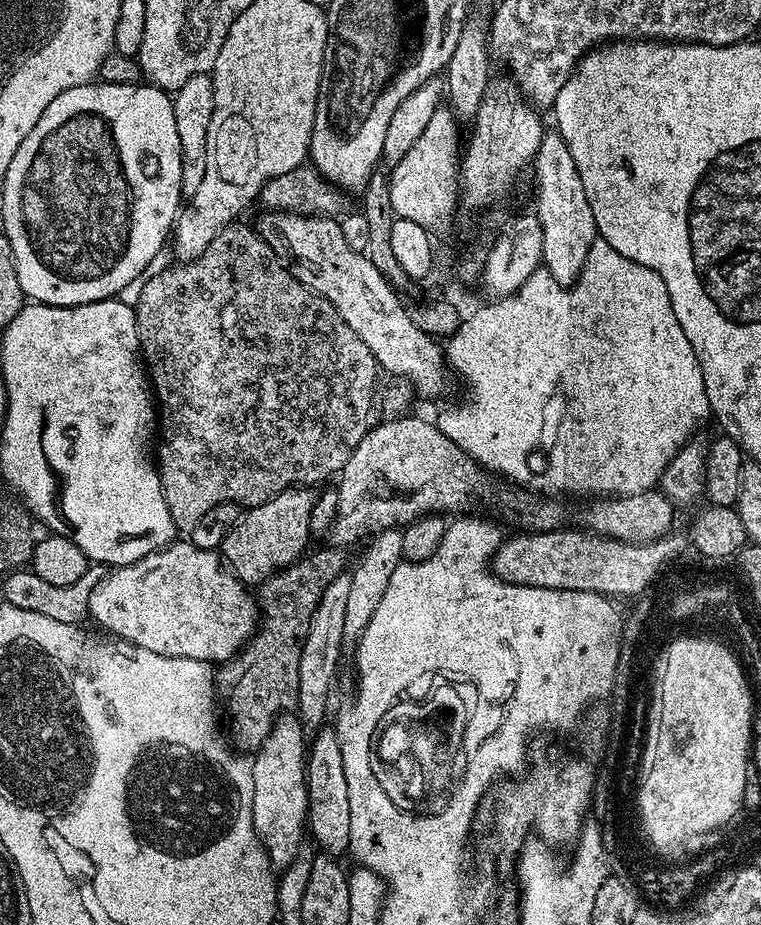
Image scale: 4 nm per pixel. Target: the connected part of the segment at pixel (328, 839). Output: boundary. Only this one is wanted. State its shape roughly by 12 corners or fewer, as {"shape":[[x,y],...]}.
{"shape":[[335,727],[311,737],[304,768],[310,836],[350,849],[350,794]]}

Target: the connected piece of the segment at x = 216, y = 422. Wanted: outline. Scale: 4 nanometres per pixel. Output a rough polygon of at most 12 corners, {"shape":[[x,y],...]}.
{"shape":[[255,227],[134,300],[191,529],[339,473],[378,365]]}

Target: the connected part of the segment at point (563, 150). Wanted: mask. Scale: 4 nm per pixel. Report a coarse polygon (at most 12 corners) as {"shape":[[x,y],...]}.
{"shape":[[555,130],[534,159],[543,267],[580,277],[598,233],[578,166]]}

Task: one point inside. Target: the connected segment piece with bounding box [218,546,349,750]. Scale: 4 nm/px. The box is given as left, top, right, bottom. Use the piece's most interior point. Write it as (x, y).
(259, 683)

